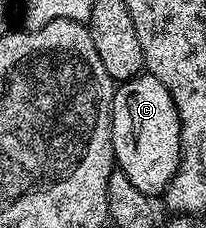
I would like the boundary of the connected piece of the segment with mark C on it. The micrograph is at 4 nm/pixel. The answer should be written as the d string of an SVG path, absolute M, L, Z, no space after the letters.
M140 74L132 78L132 80L122 81L122 83L116 87L113 106L111 107L111 137L113 138L113 150L115 151L115 163L118 171L123 172L125 178L129 178L129 182L133 182L133 186L137 186L137 190L141 190L141 194L155 198L158 197L158 192L159 195L166 193L169 182L173 178L173 174L177 174L179 155L181 154L181 134L179 133L179 115L177 114L177 106L169 94L169 90L165 86L161 86L161 82L157 82L157 78L153 78L149 74Z

